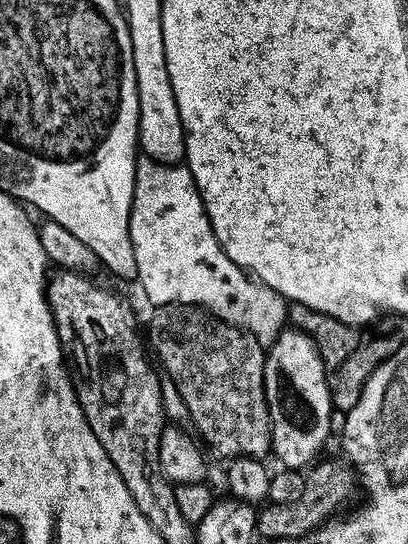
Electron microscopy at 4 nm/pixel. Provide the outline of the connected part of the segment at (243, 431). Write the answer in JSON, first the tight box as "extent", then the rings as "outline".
{"extent":[145,302,271,460],"outline":[[[170,302],[154,307],[151,319],[145,322],[145,338],[150,349],[159,353],[162,373],[177,386],[181,400],[189,410],[189,419],[199,429],[198,437],[208,442],[223,460],[233,458],[266,459],[271,454],[271,421],[265,396],[263,360],[265,348],[252,334],[230,326],[201,306]]]}

